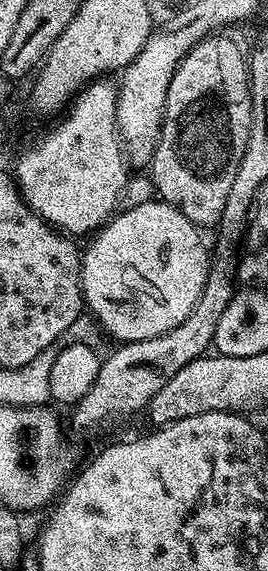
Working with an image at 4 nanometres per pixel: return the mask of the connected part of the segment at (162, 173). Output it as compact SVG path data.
M226 35L206 37L179 61L166 92L162 136L148 166L148 172L154 176L154 185L158 188L157 196L166 204L174 205L193 225L199 227L217 226L222 218L224 203L228 203L228 191L232 191L240 159L244 159L252 119L247 54L238 50L232 38L222 36Z

